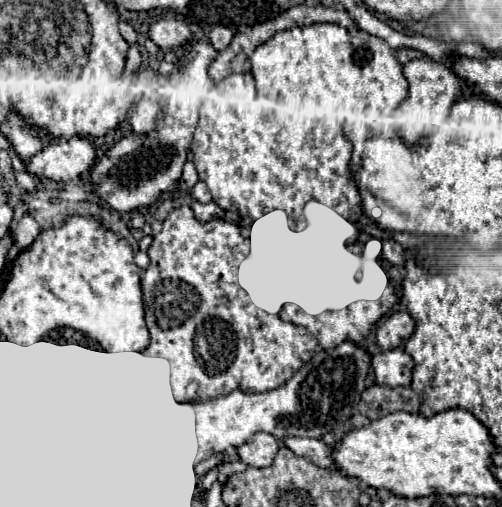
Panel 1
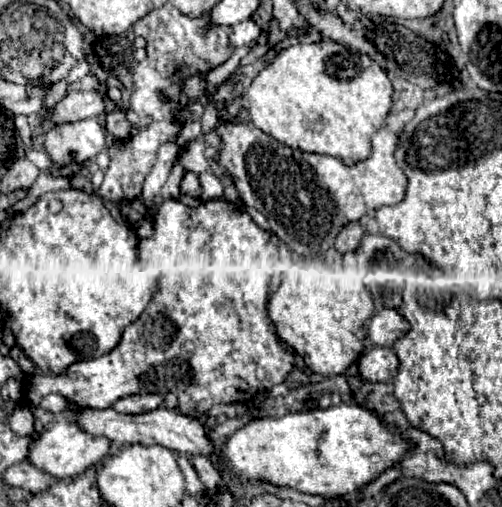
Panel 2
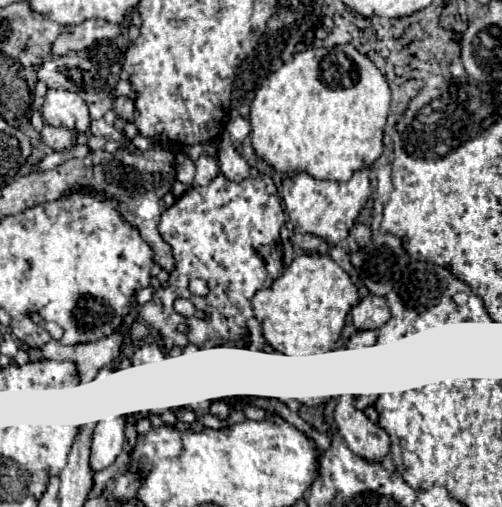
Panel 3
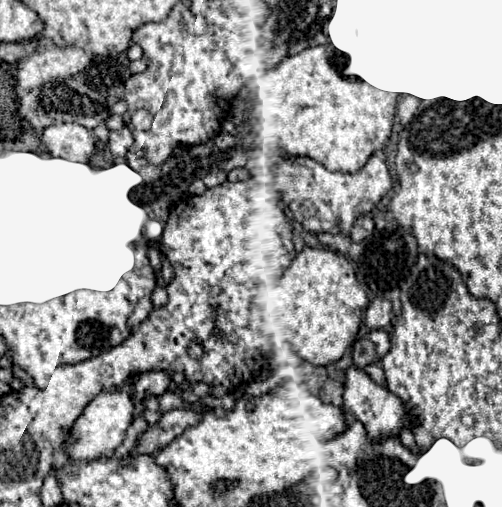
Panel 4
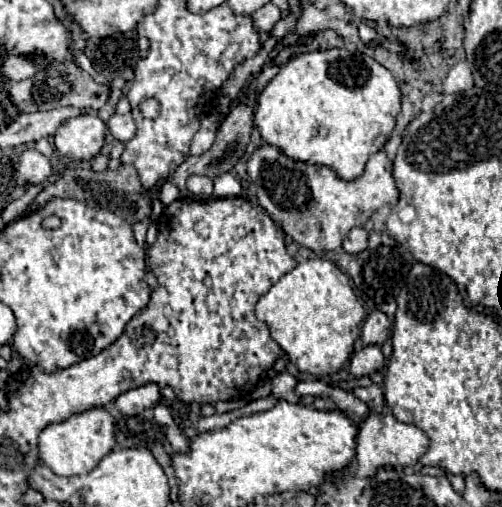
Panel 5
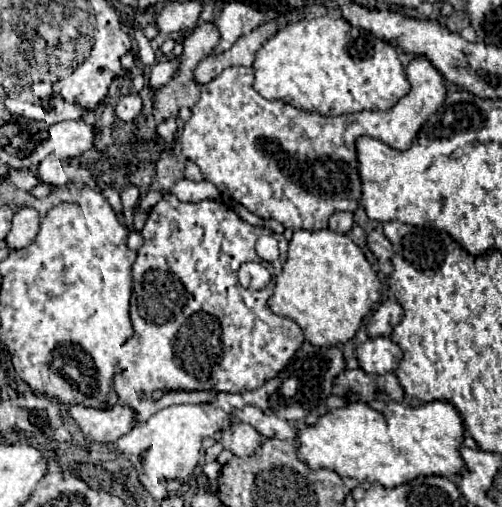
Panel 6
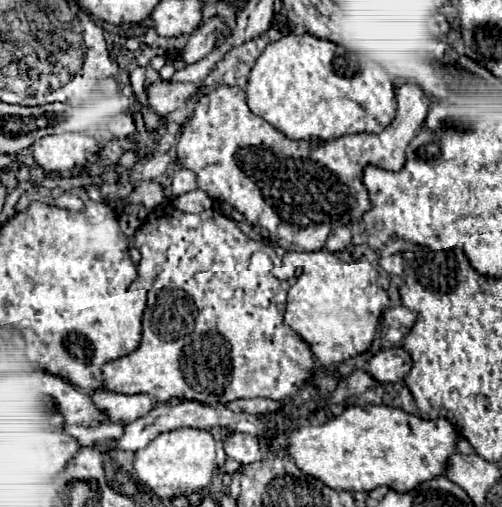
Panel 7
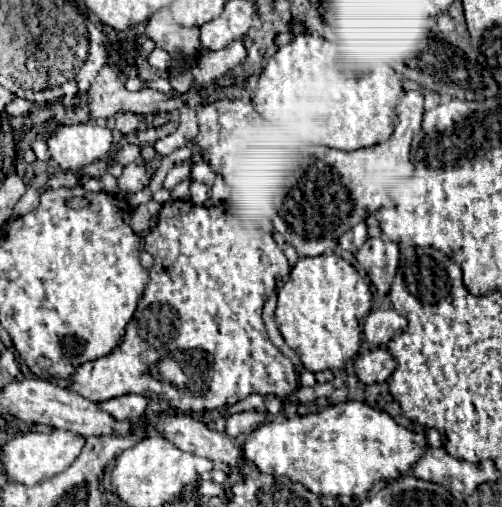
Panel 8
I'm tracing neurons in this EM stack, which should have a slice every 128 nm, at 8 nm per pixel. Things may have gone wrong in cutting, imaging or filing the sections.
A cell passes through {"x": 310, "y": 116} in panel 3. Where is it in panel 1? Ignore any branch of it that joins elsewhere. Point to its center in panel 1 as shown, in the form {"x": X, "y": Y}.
{"x": 323, "y": 67}

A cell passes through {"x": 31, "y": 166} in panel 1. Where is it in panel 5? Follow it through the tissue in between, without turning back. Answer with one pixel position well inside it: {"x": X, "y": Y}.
{"x": 81, "y": 138}

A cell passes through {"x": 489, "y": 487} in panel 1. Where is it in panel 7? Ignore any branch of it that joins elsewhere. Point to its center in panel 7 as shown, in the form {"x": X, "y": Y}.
{"x": 366, "y": 447}

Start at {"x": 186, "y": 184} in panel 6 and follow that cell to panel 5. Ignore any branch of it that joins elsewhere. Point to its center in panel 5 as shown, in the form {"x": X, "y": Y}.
{"x": 200, "y": 186}

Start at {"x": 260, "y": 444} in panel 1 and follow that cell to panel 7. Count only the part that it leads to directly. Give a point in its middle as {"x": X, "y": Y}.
{"x": 245, "y": 448}

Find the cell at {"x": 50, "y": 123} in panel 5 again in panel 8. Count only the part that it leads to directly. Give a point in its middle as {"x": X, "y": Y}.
{"x": 108, "y": 97}

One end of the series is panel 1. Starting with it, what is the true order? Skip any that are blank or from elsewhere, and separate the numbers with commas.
1, 6, 7, 8, 2, 5, 4, 3

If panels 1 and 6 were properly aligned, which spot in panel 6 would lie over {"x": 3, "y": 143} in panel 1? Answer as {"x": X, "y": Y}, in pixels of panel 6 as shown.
{"x": 1, "y": 153}

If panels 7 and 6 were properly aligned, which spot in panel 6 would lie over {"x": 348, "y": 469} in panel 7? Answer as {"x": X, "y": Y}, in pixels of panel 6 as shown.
{"x": 333, "y": 460}

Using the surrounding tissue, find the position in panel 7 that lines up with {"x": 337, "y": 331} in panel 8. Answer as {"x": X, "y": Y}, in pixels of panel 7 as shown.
{"x": 348, "y": 329}

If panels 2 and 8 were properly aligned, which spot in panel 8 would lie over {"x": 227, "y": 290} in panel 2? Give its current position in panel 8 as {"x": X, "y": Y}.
{"x": 220, "y": 291}

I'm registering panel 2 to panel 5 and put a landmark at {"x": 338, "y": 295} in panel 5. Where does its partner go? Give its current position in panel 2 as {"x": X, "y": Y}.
{"x": 345, "y": 294}

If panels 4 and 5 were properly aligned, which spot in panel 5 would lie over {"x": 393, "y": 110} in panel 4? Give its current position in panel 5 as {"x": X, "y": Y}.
{"x": 389, "y": 126}

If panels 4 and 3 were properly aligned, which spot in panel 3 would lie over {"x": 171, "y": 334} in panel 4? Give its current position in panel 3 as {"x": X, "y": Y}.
{"x": 162, "y": 317}

